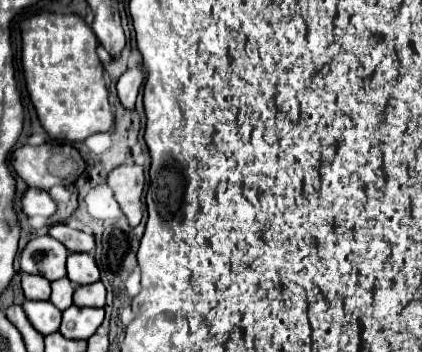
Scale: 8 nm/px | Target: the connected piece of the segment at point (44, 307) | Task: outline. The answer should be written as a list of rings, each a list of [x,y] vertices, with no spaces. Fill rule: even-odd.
[[[27,300],[23,304],[23,310],[29,318],[29,322],[33,324],[33,328],[37,332],[41,332],[43,336],[47,334],[53,334],[59,330],[59,324],[61,324],[61,310],[55,308],[51,302],[33,302],[33,300]]]

